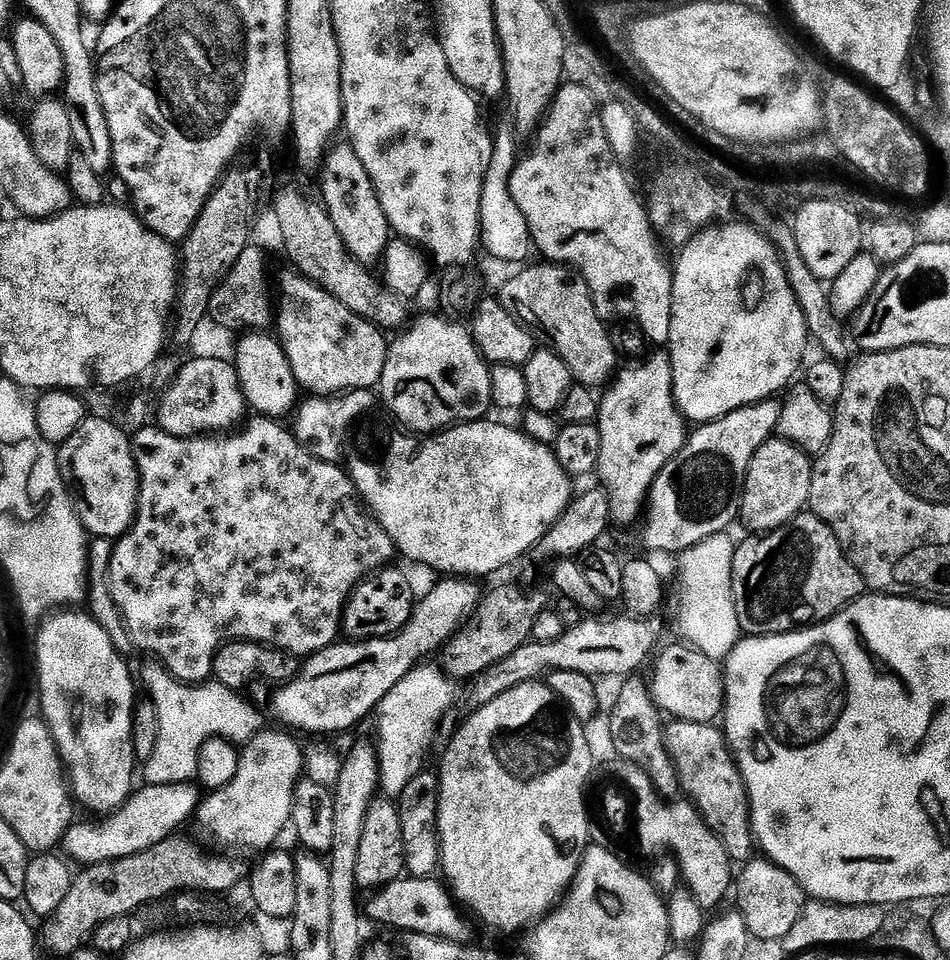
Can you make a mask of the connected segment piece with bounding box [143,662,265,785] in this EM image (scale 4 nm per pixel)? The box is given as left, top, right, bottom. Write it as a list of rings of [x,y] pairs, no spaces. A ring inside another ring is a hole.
[[[151,663],[144,668],[144,684],[158,714],[158,738],[152,759],[143,765],[144,780],[149,785],[195,781],[198,754],[210,737],[222,736],[237,746],[244,746],[265,727],[259,710],[251,708],[239,691],[223,688],[215,682],[193,686],[176,679],[163,664]]]

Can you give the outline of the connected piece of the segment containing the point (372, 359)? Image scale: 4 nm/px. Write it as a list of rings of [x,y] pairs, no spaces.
[[[312,285],[312,304],[300,304],[296,312],[280,317],[279,343],[288,356],[292,374],[301,389],[331,397],[353,389],[375,389],[388,361],[389,341],[376,325],[354,314],[329,292]]]

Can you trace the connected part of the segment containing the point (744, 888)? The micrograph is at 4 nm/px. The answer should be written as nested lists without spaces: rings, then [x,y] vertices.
[[[752,858],[743,865],[734,880],[734,895],[736,894],[735,907],[738,909],[740,917],[746,922],[749,937],[760,939],[772,939],[783,941],[786,934],[790,934],[790,930],[794,926],[794,922],[798,922],[798,918],[802,914],[806,903],[806,893],[804,888],[792,877],[792,875],[784,868],[779,868],[777,864],[772,863],[767,858]]]

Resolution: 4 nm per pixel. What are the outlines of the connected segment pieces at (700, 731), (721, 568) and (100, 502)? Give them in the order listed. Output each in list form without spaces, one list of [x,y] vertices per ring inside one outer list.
[[[669,723],[663,738],[680,775],[680,787],[692,795],[691,803],[698,809],[703,822],[709,827],[716,824],[716,828],[720,828],[719,838],[727,852],[746,852],[752,856],[754,833],[748,790],[723,731],[712,724],[701,724],[699,728],[674,728]]]
[[[721,534],[708,537],[678,556],[680,605],[676,608],[676,628],[680,631],[679,639],[717,662],[732,653],[742,636],[732,601],[732,563],[737,545],[732,544],[730,536]]]
[[[87,417],[83,426],[57,451],[60,475],[64,479],[65,487],[69,490],[80,523],[89,535],[94,534],[102,538],[110,538],[110,540],[119,539],[135,523],[140,493],[140,476],[136,468],[136,457],[132,453],[131,439],[117,426],[117,423],[104,417]]]

